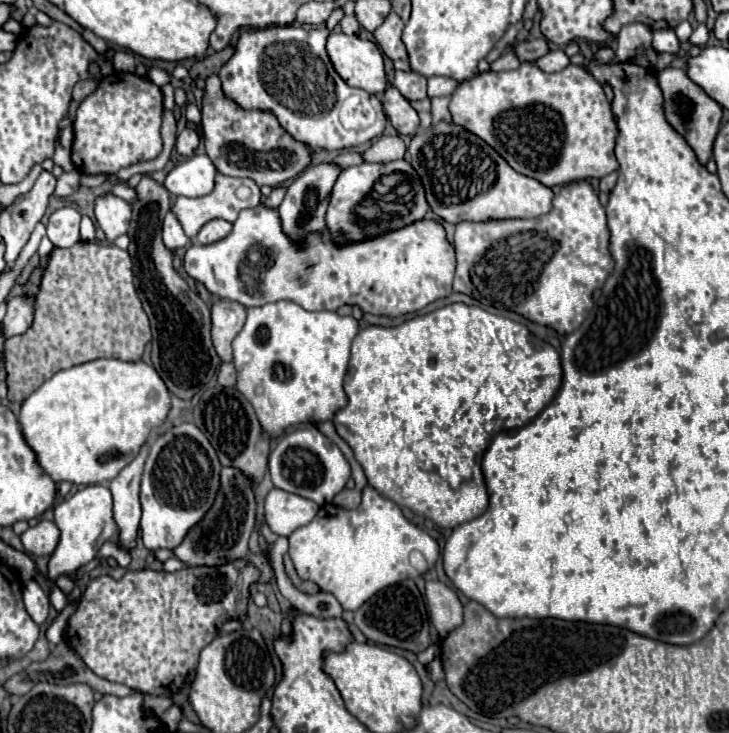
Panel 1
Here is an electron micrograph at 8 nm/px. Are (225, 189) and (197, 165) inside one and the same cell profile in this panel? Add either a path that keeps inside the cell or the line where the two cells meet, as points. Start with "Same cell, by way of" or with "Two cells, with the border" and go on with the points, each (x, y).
Two cells, with the border (172, 198), (180, 196), (186, 198), (199, 198), (202, 196), (206, 196), (206, 194), (210, 194), (210, 192), (214, 190), (217, 173)

